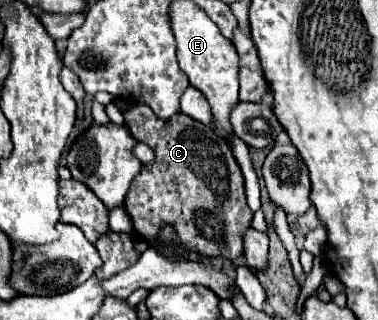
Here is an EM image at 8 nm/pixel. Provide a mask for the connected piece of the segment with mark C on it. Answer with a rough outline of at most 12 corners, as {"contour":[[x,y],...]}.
{"contour":[[145,104],[125,114],[155,152],[125,210],[155,248],[243,256],[253,212],[211,126]]}

